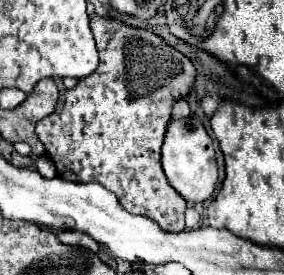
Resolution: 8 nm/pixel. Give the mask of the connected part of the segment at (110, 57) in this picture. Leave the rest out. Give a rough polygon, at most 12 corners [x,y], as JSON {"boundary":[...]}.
{"boundary":[[92,16],[98,68],[36,134],[62,180],[182,232],[160,148],[196,68]]}

